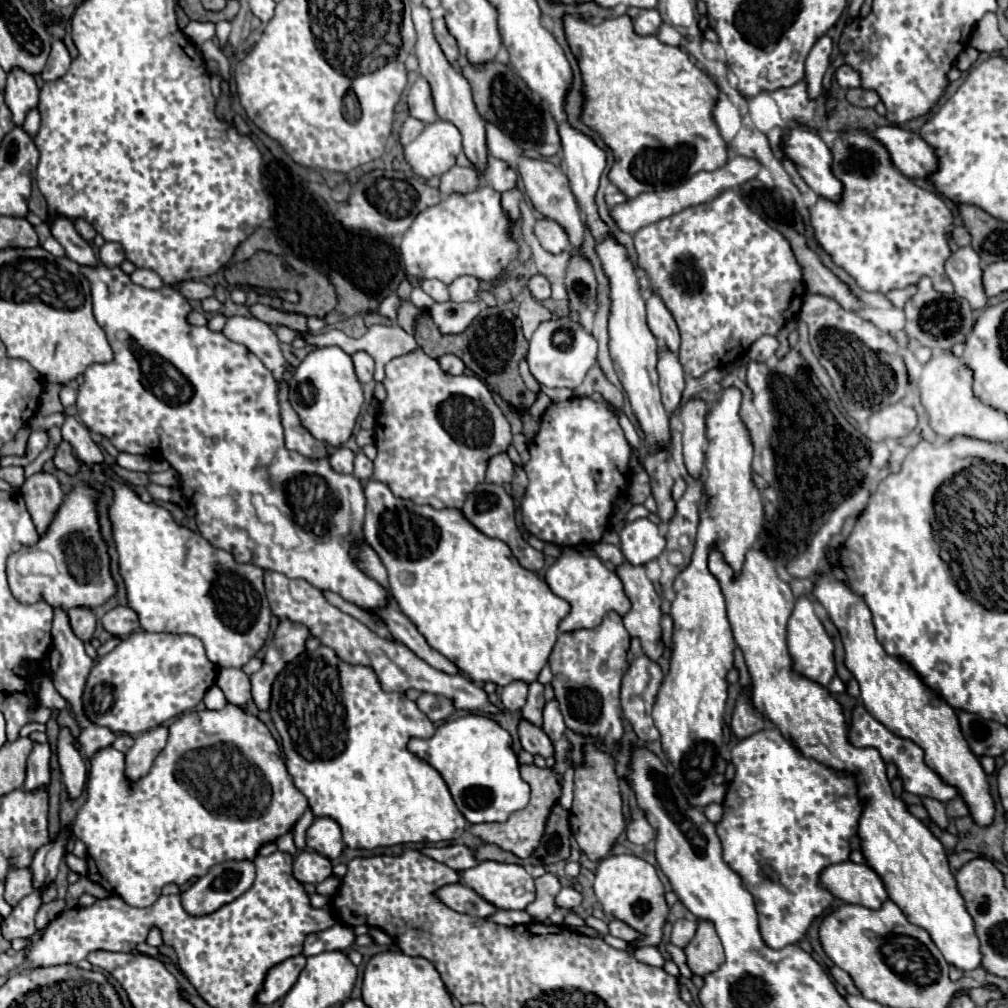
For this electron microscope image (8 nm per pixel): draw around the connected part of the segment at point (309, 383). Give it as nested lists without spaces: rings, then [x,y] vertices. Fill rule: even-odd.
[[[338,346],[314,348],[294,370],[288,400],[300,416],[302,426],[306,426],[314,438],[332,446],[344,444],[352,436],[356,418],[364,404],[362,384],[354,374],[352,356]]]

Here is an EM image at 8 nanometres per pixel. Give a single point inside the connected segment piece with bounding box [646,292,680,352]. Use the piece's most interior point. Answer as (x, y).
(661, 322)

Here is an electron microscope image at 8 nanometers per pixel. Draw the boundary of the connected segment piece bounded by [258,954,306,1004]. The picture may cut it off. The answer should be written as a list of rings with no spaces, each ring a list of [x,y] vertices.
[[[300,954],[300,956],[288,958],[286,962],[280,962],[278,966],[272,966],[270,974],[266,974],[266,982],[262,984],[262,994],[258,994],[258,1002],[272,1004],[284,998],[286,992],[298,980],[298,974],[302,972],[304,964],[306,964],[306,958]]]

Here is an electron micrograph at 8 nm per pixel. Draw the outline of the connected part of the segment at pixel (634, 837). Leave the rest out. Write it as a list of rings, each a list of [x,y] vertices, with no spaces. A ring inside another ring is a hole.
[[[640,818],[640,820],[632,820],[626,826],[626,834],[628,834],[628,840],[632,844],[648,844],[650,840],[654,840],[656,832],[646,818]]]

